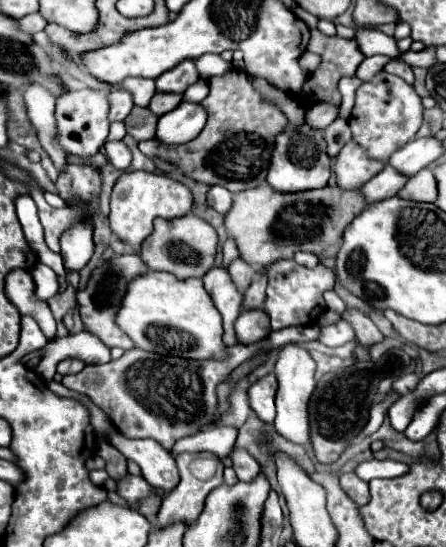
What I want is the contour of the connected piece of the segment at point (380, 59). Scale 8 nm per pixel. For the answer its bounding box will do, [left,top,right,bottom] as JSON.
[356,55,393,81]

